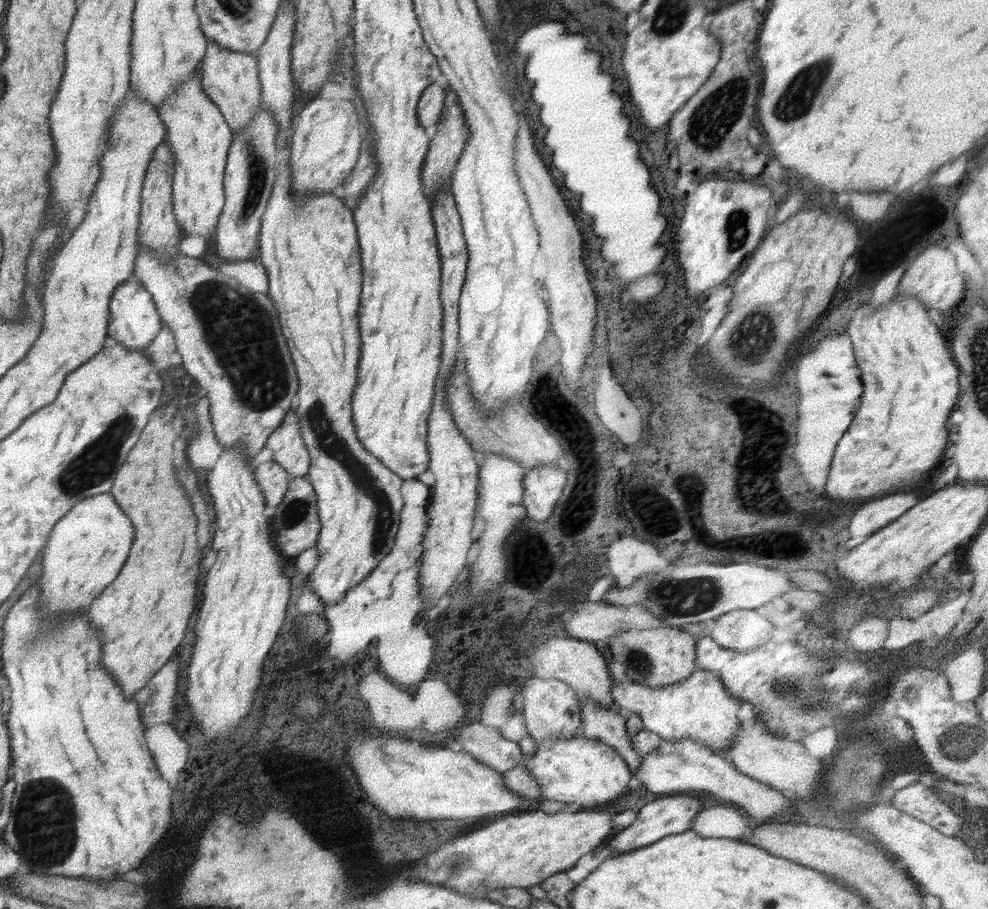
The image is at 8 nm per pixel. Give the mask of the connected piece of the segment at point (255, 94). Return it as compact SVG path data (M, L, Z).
M208 41L206 54L200 64L202 89L220 109L233 134L244 130L256 116L261 104L261 82L255 54L232 52Z

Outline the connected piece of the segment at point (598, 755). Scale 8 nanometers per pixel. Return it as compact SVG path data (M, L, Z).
M580 735L570 740L544 740L538 744L537 754L522 760L520 765L529 769L536 784L540 785L541 800L558 800L574 808L602 808L610 802L616 802L633 776L624 759L612 746Z

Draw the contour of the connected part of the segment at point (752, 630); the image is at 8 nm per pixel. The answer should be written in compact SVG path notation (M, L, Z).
M732 610L711 622L709 636L728 650L750 652L770 640L768 622L756 610Z

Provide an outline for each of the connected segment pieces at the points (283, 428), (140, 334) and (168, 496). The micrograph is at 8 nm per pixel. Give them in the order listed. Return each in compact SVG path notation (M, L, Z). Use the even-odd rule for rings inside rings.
M289 409L285 420L265 443L272 450L272 460L286 470L290 480L307 477L310 468L310 454L304 447L299 427L296 410Z
M126 280L118 286L110 302L109 336L113 343L122 344L126 350L146 350L162 328L161 318L152 302L152 294L142 286Z
M169 404L162 405L162 408L156 408L154 410L154 415L150 418L149 427L146 427L146 432L142 432L142 442L138 443L138 448L134 448L134 452L130 452L130 460L128 458L125 463L122 464L120 470L117 472L116 482L109 492L117 500L118 504L121 505L122 512L126 513L126 516L130 516L130 520L134 520L134 528L138 528L138 540L134 540L134 552L130 552L124 568L118 573L118 578L108 584L104 588L104 592L92 602L88 612L88 622L90 622L90 628L94 628L102 640L102 668L106 668L110 672L110 676L114 676L114 680L118 682L118 686L122 686L122 695L126 697L126 700L133 699L137 692L145 688L145 685L149 682L150 678L162 668L166 662L173 656L176 652L176 647L182 641L184 637L186 627L188 626L188 620L192 612L194 612L196 605L196 593L198 586L198 576L203 574L204 566L202 564L201 552L198 554L198 560L194 560L196 556L196 542L200 544L199 540L196 540L196 514L192 514L192 508L190 508L190 496L184 494L186 490L182 490L180 482L178 482L178 477L176 476L176 468L174 468L174 442L180 437L185 437L188 430L185 432L177 432L173 430L172 424L170 422L164 423L163 417L166 414L166 410Z

